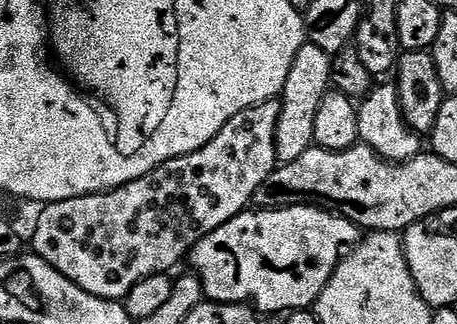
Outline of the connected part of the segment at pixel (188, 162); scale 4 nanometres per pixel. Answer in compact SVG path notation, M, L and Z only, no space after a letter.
M279 100L263 101L246 111L242 111L238 115L234 115L234 119L230 119L226 123L226 127L222 127L222 131L218 131L218 135L214 135L214 139L210 143L206 143L198 151L170 159L166 163L162 163L154 171L150 171L122 187L109 189L106 193L91 193L85 197L75 197L74 199L53 201L45 204L41 208L44 210L41 211L40 218L36 221L36 230L32 233L31 252L35 253L37 257L41 257L46 263L50 263L50 267L54 267L62 275L66 275L66 279L70 279L75 285L82 287L82 291L107 301L123 302L124 297L130 291L130 287L134 287L134 283L138 283L155 273L168 273L172 271L172 268L183 257L185 260L186 255L191 254L192 248L199 241L206 235L210 235L210 231L222 227L230 219L234 219L238 214L245 212L249 208L254 191L258 191L258 187L262 187L264 180L271 175L272 170L277 168L278 165L276 159L276 124L278 123L279 114Z

